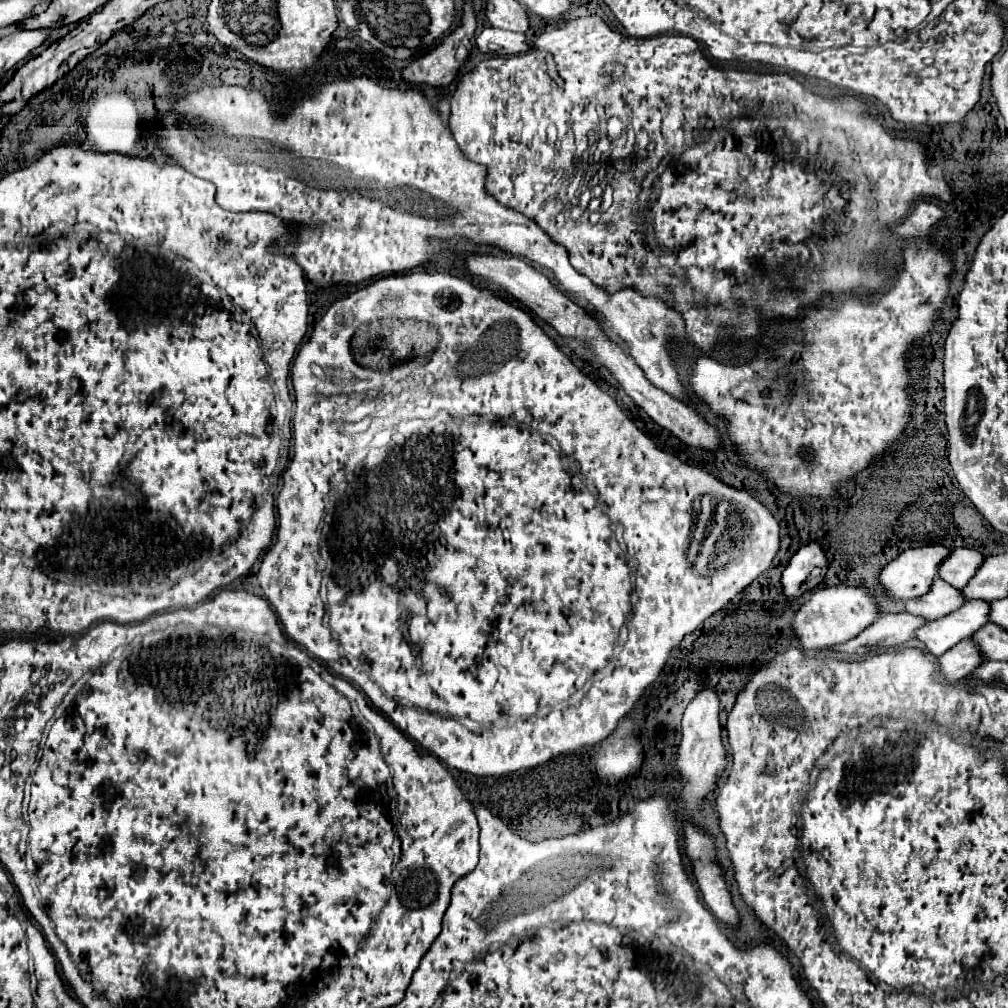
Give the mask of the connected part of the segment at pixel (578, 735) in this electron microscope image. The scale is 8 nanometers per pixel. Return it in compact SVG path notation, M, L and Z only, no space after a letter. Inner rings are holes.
M444 272L396 274L396 276L386 276L386 278L374 280L372 284L356 290L348 298L334 302L328 308L328 312L324 314L324 318L314 326L314 332L312 332L310 340L300 348L300 352L298 352L298 356L296 356L296 360L292 364L292 386L294 386L294 394L296 394L296 412L294 412L294 428L292 428L294 456L292 456L292 462L290 462L290 466L286 468L286 472L282 476L284 478L284 486L282 486L282 490L278 494L278 506L276 506L278 508L278 532L276 532L274 544L262 556L260 570L256 574L258 576L258 582L260 582L262 590L264 590L266 600L270 602L270 606L276 612L276 616L280 618L280 622L282 622L288 638L292 638L296 644L300 644L302 648L306 648L314 658L320 658L328 668L332 668L332 672L336 672L338 676L342 676L342 678L350 680L352 684L356 684L370 698L372 706L378 708L386 718L390 718L390 722L402 734L410 736L410 740L414 740L416 744L420 744L420 748L426 750L428 754L434 754L448 768L454 768L454 770L460 770L460 772L466 772L466 774L474 774L474 776L506 776L506 774L514 774L514 772L528 772L532 768L538 768L538 766L550 762L556 756L572 754L572 752L576 752L580 748L594 746L594 744L606 740L614 732L614 728L618 726L618 722L630 710L634 710L636 702L642 698L642 694L646 692L646 688L650 688L656 682L656 678L660 676L662 668L670 660L672 650L680 646L680 642L684 640L684 636L690 634L690 632L694 632L706 618L710 618L714 612L722 610L736 594L740 594L748 584L752 584L770 566L772 558L778 552L778 546L780 546L780 526L778 526L776 518L770 514L770 510L766 506L762 506L758 500L754 500L748 490L736 490L732 486L726 486L724 482L720 482L712 474L708 474L708 472L704 472L700 468L688 466L680 458L676 458L676 456L660 450L650 436L646 436L640 428L636 428L636 424L620 410L620 406L616 404L616 400L610 394L602 392L600 386L594 380L590 380L586 374L582 374L582 370L576 364L572 364L572 360L568 356L564 356L564 352L558 350L558 346L554 344L554 340L546 336L546 332L530 318L530 314L526 310L522 310L520 306L510 304L510 302L494 296L490 290L476 288L474 284L470 284L464 278L456 278L456 276L450 276L450 274L444 274ZM390 346L392 346L392 350L398 350L398 358L378 358L378 352L382 352L382 350L386 350ZM314 366L318 366L322 372L314 372ZM602 502L604 502L608 514L604 512ZM320 523L324 523L324 528L322 528L322 534L324 536L322 536L320 554L326 558L326 574L328 574L328 584L326 584L328 586L328 600L326 604L323 603L320 595L320 581L322 581L324 573L316 568L316 558L314 558L316 556L316 550L318 550L318 542L316 540L312 540L311 542L311 539L316 538L315 534L318 534L318 538L321 537L321 530L318 532L318 525ZM364 532L370 532L370 558L362 558L364 556ZM376 582L384 582L384 614L380 614L380 584L376 584ZM631 614L632 618L627 623L627 640L626 642L621 642L620 638L618 638L620 628L626 622L626 617ZM332 634L336 634L334 638L340 642L340 646L344 650L344 652L340 652L336 656L332 656Z

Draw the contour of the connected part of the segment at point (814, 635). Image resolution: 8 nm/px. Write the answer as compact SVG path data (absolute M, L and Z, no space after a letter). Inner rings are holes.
M832 586L832 588L814 592L812 598L800 606L790 628L800 640L802 650L810 652L824 646L842 644L848 638L854 638L860 630L870 626L876 618L878 618L878 606L868 590L852 588L852 586Z

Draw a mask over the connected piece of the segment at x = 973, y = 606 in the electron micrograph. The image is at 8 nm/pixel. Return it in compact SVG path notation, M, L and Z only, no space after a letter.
M976 600L966 602L960 610L946 614L940 620L926 622L914 634L918 642L922 642L924 650L932 656L944 654L948 648L956 646L960 640L970 638L980 626L988 622L988 602Z

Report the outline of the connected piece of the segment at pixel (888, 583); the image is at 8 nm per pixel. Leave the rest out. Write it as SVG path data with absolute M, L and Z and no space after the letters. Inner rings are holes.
M940 544L904 550L882 568L878 574L878 584L892 600L918 598L930 590L938 566L948 554L950 550Z

